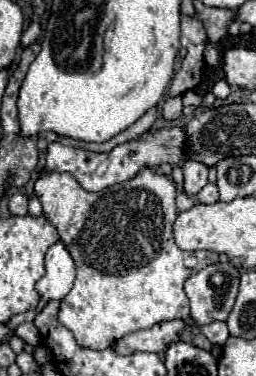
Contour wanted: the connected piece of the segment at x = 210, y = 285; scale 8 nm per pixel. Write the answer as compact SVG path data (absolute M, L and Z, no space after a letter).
M215 263L185 281L191 317L197 325L227 321L239 287L239 271L231 263Z

